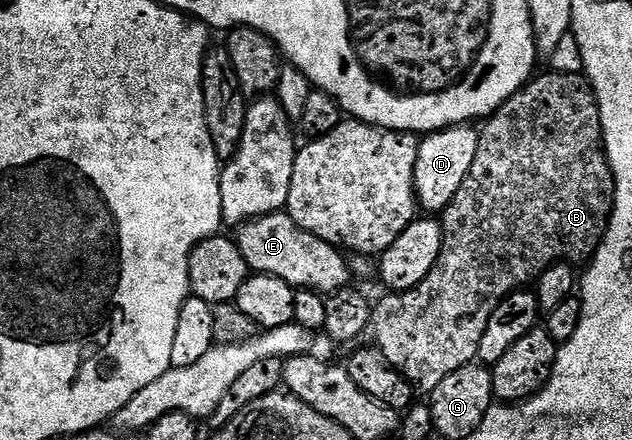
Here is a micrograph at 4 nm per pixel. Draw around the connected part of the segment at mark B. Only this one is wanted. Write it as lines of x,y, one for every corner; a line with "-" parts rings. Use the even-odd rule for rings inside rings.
554,73
534,76
525,88
520,89
510,101
506,101
492,117
484,122
485,129
480,130
479,151
475,151
475,163
471,163
471,171
467,179
463,179
463,187
455,191
455,199
445,208
443,214
443,236
441,238
441,254
437,265
421,280
414,289
405,289
401,293
390,292
381,302
373,305
373,314
369,320
367,337
372,344
401,372
413,385
414,390
432,395
435,387
451,375
451,371
459,371
459,367
472,365
478,360
479,339
483,339
483,331
487,331
487,323
499,307
499,303
510,293
524,290
532,286
537,278
543,275
554,263
564,259
569,263
588,262
601,246
605,238
605,229
609,225
609,216
613,214
613,172
605,159
605,143
601,139
601,116
597,106
597,96
593,87
581,73

